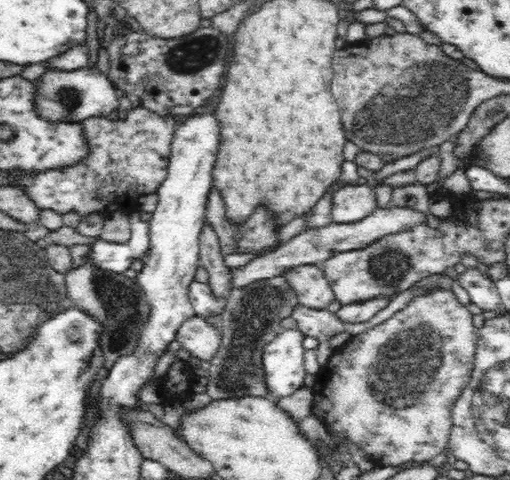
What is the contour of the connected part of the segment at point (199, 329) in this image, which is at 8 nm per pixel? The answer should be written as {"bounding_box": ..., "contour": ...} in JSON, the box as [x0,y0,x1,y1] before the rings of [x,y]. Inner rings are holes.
{"bounding_box":[176,316,221,361],"contour":[[[201,316],[187,319],[176,333],[181,347],[202,361],[212,361],[221,344],[220,330],[210,327]]]}

